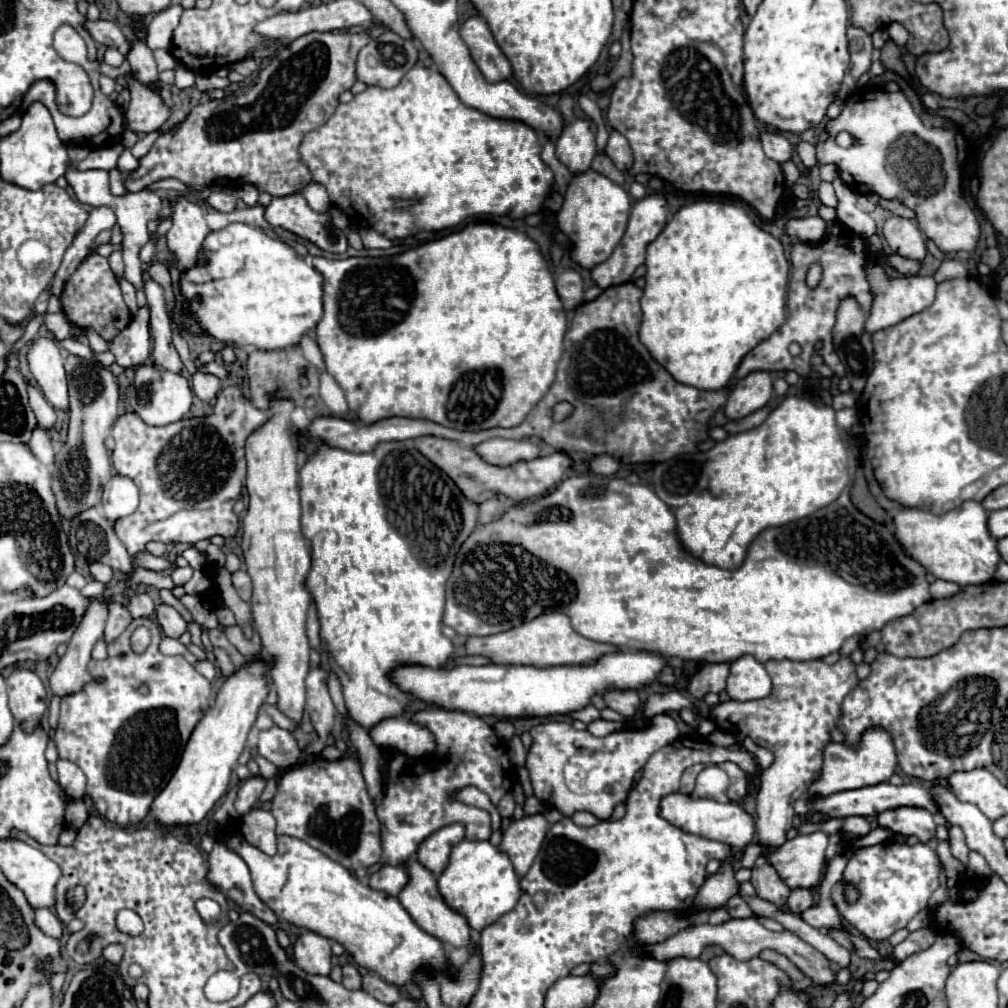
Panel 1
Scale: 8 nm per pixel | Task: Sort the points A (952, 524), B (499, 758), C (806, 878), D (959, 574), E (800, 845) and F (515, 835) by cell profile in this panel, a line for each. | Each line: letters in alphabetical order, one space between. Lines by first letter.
A D
B
C E
F

